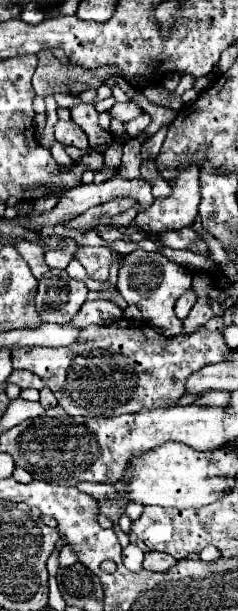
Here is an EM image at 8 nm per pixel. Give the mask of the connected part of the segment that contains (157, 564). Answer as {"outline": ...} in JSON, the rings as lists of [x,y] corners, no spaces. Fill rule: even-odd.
{"outline":[[[147,552],[143,568],[151,570],[151,572],[165,572],[175,564],[177,564],[177,560],[165,552]]]}

